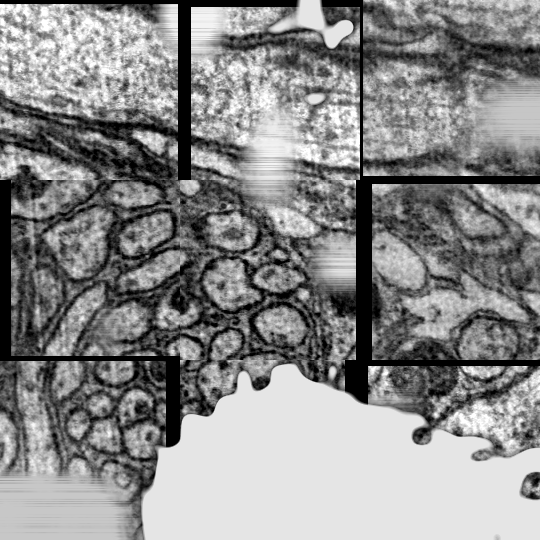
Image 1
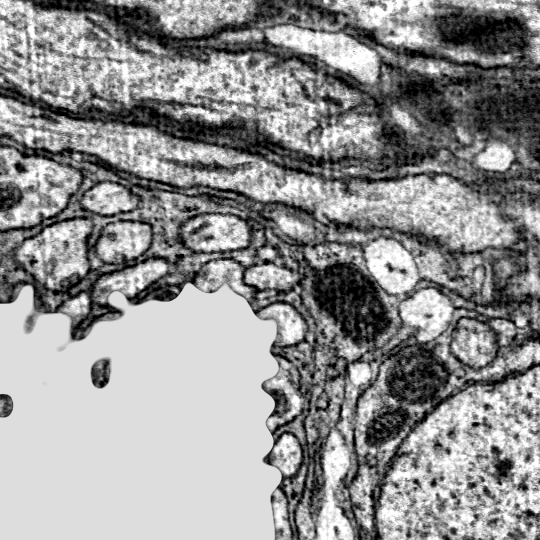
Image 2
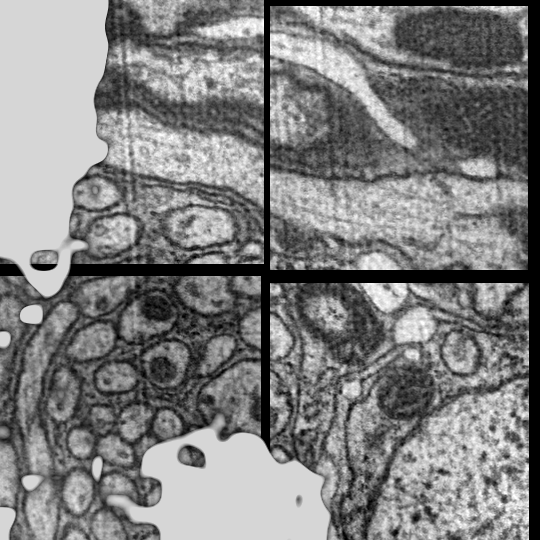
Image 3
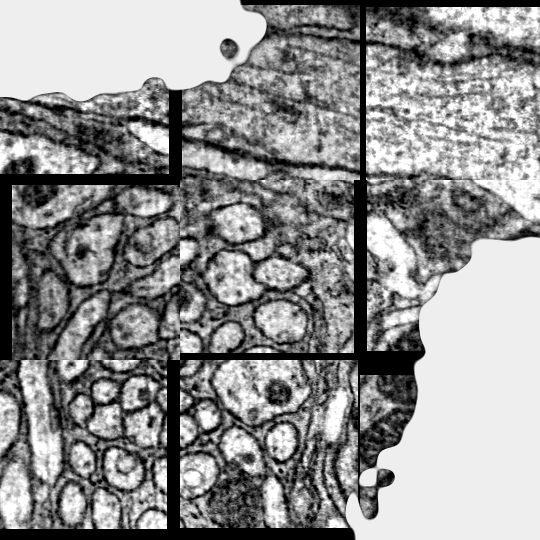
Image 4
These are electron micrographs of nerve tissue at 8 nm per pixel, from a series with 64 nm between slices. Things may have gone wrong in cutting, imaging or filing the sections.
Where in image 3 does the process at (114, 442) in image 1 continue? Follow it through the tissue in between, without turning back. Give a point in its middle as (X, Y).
(111, 448)

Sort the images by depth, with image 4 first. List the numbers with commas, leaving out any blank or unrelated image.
4, 1, 2, 3

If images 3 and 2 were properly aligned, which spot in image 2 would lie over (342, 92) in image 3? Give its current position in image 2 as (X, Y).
(354, 86)

